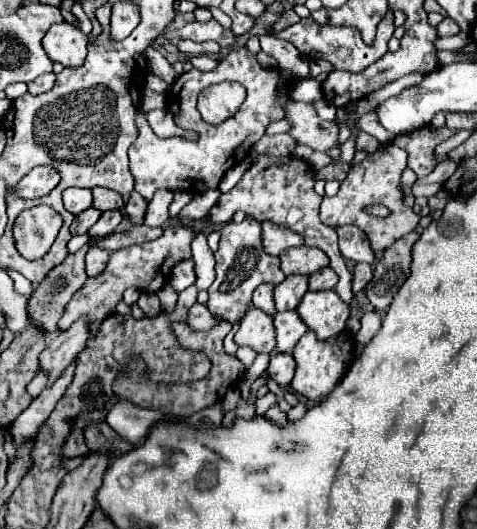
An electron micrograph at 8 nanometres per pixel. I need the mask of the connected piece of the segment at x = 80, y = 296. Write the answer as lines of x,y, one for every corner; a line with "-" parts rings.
166,225
162,237
110,253
110,261
108,261
106,269
98,277
90,277
84,283
84,287
74,295
74,299
68,303
66,313
60,319
58,327
68,329
82,315
86,315
90,321
102,321
104,317
114,313
116,303
122,299
122,293
128,287
136,287
136,289
146,291
146,293
156,293
166,283
166,279
170,277
172,267
178,261
190,257
192,239
194,239
194,233
188,227
184,227
184,225

